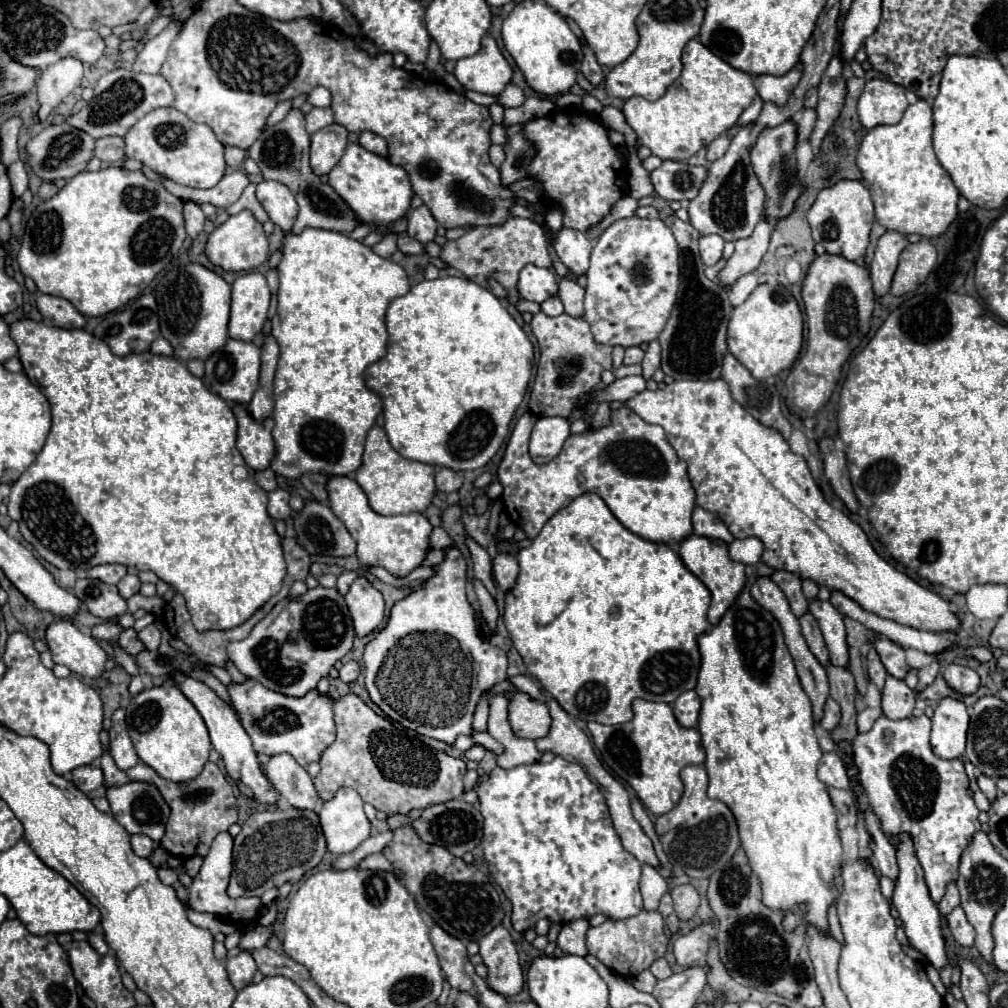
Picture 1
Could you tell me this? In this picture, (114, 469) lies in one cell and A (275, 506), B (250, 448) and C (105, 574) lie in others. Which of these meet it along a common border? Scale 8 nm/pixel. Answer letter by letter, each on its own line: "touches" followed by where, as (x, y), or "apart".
A: touches (266, 509)
B: touches (236, 442)
C: touches (107, 563)

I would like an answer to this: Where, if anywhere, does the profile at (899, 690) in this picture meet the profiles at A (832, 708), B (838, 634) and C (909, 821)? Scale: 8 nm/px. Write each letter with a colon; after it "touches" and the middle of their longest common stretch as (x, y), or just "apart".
A: apart
B: apart
C: touches (896, 719)

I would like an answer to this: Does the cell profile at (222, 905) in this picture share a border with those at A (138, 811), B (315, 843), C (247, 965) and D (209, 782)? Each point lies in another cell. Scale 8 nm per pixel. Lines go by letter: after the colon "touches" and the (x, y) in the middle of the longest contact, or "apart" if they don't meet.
A: apart
B: touches (230, 876)
C: apart
D: touches (213, 839)

